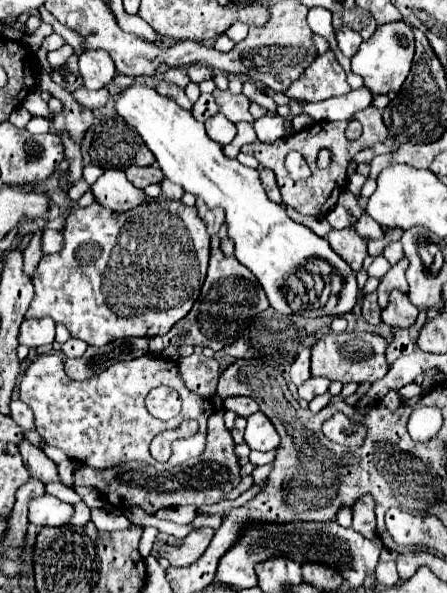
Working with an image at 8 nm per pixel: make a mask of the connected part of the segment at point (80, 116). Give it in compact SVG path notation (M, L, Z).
M47 72L41 73L41 78L38 80L38 88L41 91L53 94L55 98L59 98L63 102L63 106L65 106L65 110L53 118L53 130L57 134L67 134L75 144L81 144L85 132L93 126L93 120L95 120L93 112L83 108L83 106L79 106L75 102L75 98L63 86L55 84L49 78Z

